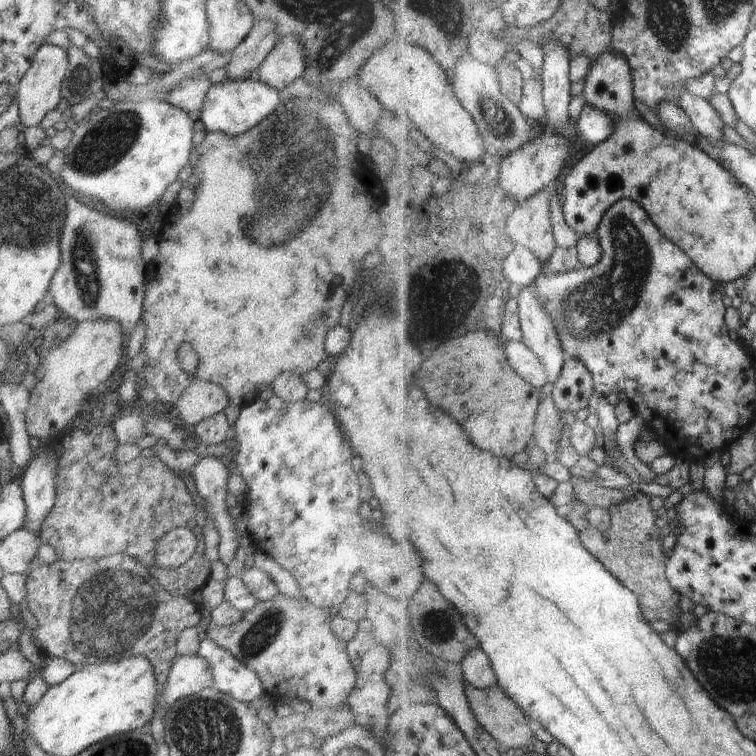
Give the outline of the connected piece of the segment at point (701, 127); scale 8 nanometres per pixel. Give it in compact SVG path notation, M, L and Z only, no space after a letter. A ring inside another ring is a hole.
M684 91L677 101L693 120L696 132L710 140L726 141L724 128L726 123L710 99L698 96L692 91Z

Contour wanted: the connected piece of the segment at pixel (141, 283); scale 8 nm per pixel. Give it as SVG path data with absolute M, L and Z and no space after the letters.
M68 196L66 198L66 224L64 224L64 230L60 236L61 263L53 274L48 287L50 301L61 308L63 316L76 319L79 324L98 319L112 319L120 323L125 332L126 342L144 309L147 263L140 255L142 242L136 225L129 219L106 214L100 207L90 208L88 204Z

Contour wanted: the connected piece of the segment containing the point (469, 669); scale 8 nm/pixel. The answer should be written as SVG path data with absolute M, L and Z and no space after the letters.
M482 647L471 650L462 660L462 672L465 683L472 683L481 689L494 688L499 684L492 659Z

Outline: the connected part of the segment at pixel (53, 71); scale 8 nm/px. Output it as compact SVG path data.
M44 43L36 51L31 67L15 86L18 98L21 127L35 127L50 111L56 109L60 102L60 87L66 74L68 64L67 51L52 43Z

